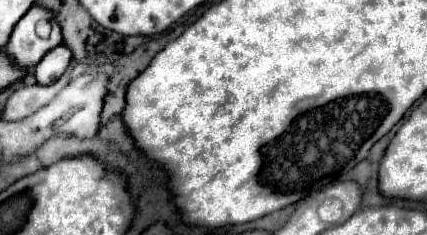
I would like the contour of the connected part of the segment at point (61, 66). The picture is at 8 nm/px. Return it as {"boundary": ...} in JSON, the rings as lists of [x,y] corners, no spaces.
{"boundary":[[[62,44],[56,46],[34,68],[36,82],[42,84],[42,86],[50,84],[50,82],[56,82],[64,74],[64,70],[68,68],[70,60],[72,60],[72,52],[68,52],[68,48],[62,46]]]}

